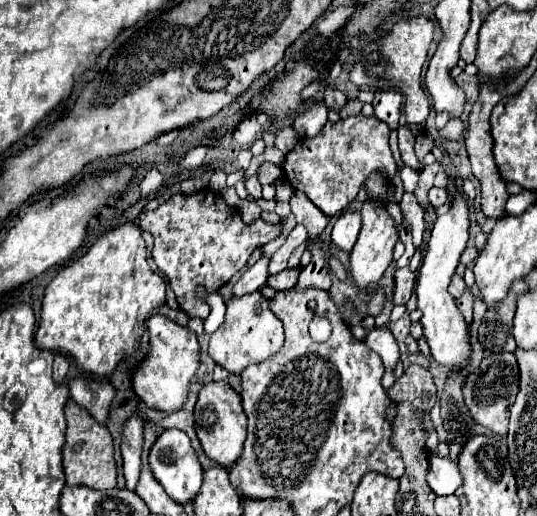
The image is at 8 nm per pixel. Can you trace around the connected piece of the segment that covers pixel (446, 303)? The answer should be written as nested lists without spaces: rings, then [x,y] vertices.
[[[458,193],[450,201],[450,209],[434,221],[430,241],[428,241],[428,247],[426,247],[426,255],[422,259],[422,265],[420,265],[418,277],[416,277],[418,309],[424,313],[422,321],[420,321],[422,327],[424,327],[424,337],[428,339],[432,357],[438,363],[448,365],[450,371],[462,369],[470,361],[468,327],[464,323],[462,313],[458,311],[458,307],[454,303],[454,297],[448,293],[450,279],[452,279],[452,275],[454,275],[454,271],[460,263],[460,255],[462,255],[462,251],[466,249],[466,243],[468,243],[468,227],[470,227],[468,205],[466,205],[464,197]]]

